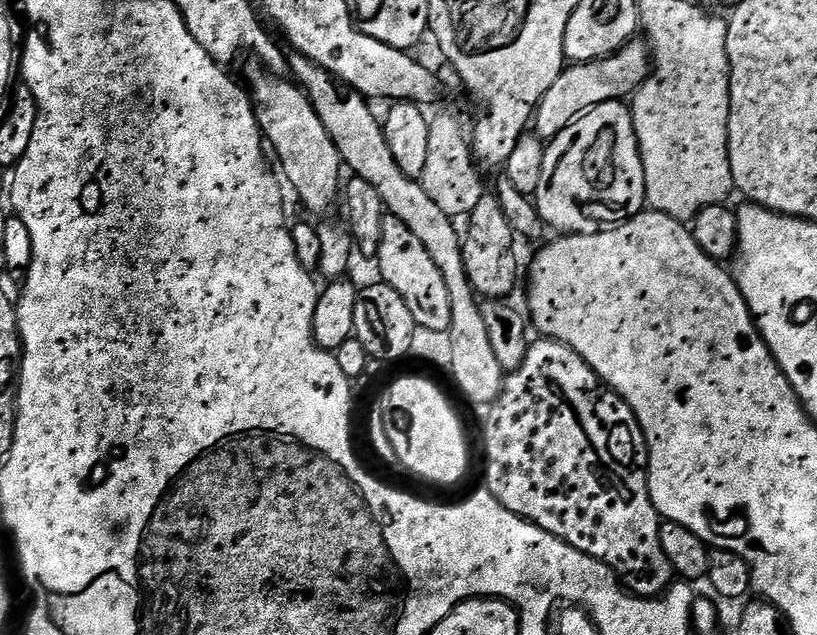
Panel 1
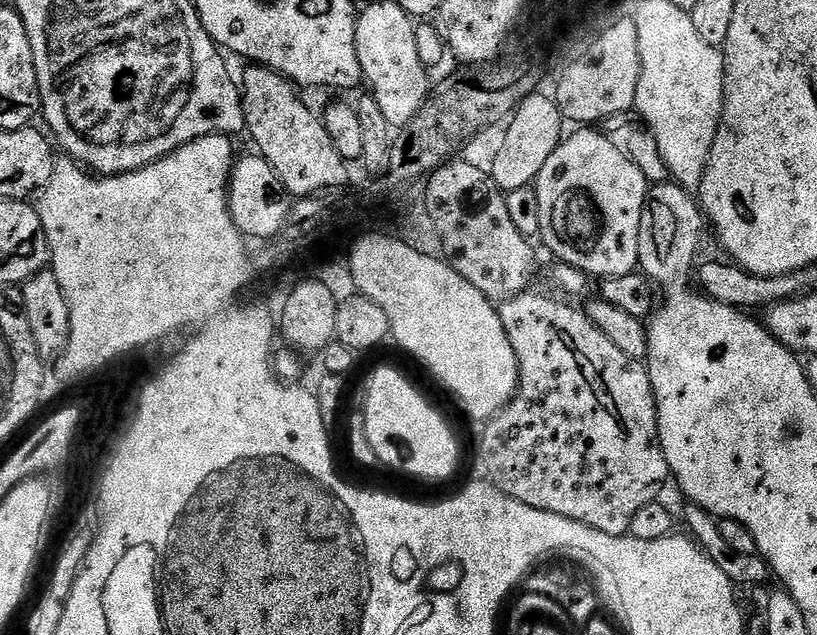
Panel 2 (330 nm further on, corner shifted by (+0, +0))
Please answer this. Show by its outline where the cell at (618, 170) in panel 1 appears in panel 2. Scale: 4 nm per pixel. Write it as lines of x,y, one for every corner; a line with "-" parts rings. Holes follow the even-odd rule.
584,126
572,137
561,139
560,144
554,150
554,154
550,154
550,158
546,158
546,166
542,166
542,170
536,175
534,187
538,194
538,203
542,209
542,226
540,227
540,236
544,244
550,251
556,255
557,261
574,266
578,270
588,273
592,278
603,278
606,276
625,276
631,272
637,271
640,267
640,255
638,254
638,246
640,245
640,227
642,226
642,214
644,213
644,205
648,203
648,189
650,187
648,179
642,174
642,170
638,170
638,166
634,166
634,162
630,162
630,158
622,150
618,150
618,146
614,146
614,142
610,142
603,131
593,130
591,127

